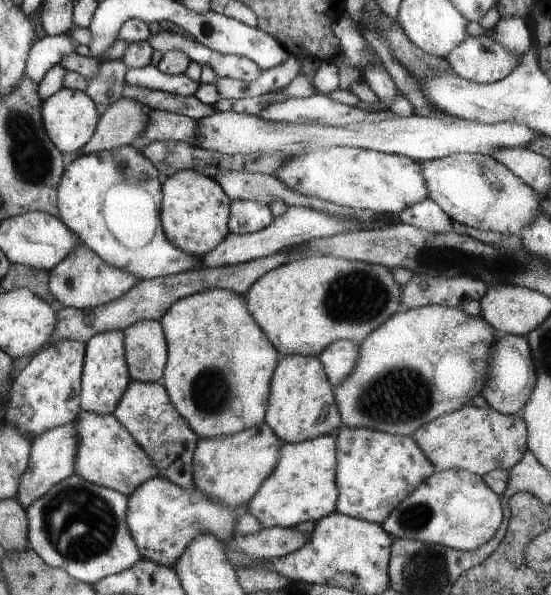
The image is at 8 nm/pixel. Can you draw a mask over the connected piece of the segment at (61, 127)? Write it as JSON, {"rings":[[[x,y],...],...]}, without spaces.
{"rings":[[[65,87],[42,102],[41,114],[42,126],[45,127],[47,136],[68,159],[93,138],[100,118],[95,102],[85,91]]]}

